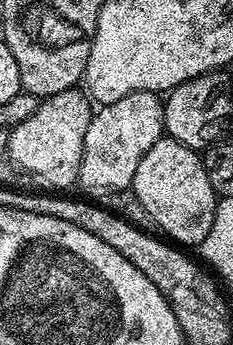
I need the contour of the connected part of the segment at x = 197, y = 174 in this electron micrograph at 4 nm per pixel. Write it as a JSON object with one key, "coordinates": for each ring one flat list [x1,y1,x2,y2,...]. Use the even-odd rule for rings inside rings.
{"coordinates":[[170,138,153,142,137,166,131,188,134,199,146,210,148,221,152,225,155,223,168,241,179,246,202,245,205,234,209,234,213,226,217,197,213,186,209,186,209,174,205,174,205,166,196,149]]}

